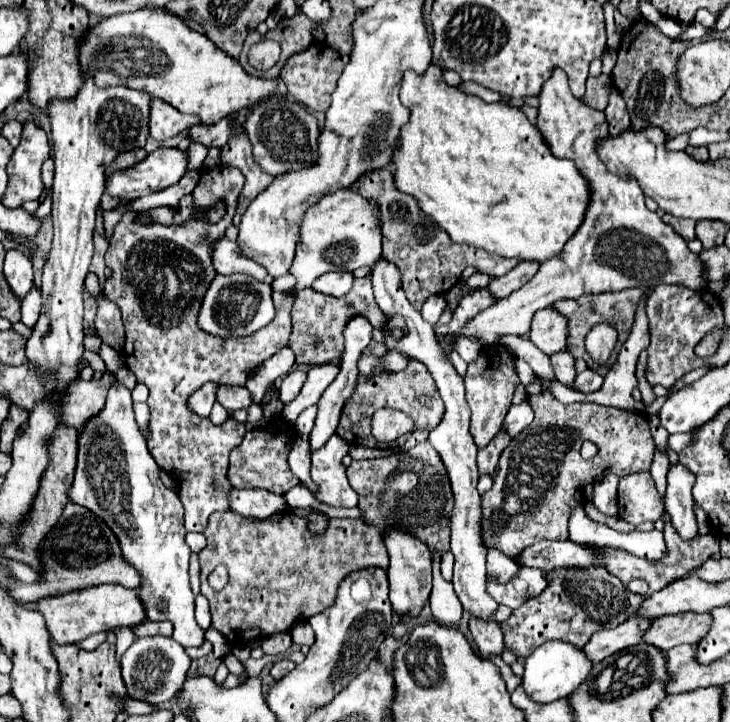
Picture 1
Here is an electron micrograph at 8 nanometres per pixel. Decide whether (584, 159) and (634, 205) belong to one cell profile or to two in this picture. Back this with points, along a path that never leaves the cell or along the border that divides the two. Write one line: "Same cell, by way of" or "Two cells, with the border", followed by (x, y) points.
Same cell, by way of (610, 181)

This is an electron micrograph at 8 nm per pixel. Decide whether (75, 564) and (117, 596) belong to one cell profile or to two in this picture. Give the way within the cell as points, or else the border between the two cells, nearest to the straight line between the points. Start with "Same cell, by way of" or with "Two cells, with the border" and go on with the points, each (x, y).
Two cells, with the border (31, 605), (42, 598), (67, 594), (74, 590), (102, 584), (117, 584), (124, 588), (136, 589)

